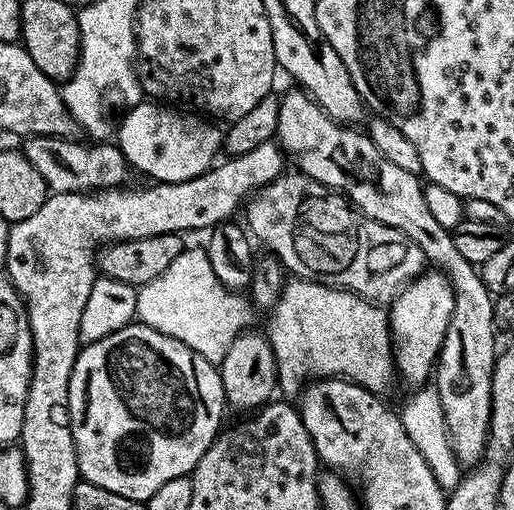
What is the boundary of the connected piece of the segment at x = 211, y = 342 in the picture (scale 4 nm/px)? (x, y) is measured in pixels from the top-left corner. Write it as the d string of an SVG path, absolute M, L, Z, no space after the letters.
M184 248L183 253L153 283L138 286L137 317L140 322L197 351L206 361L218 366L233 339L248 328L253 305L242 292L226 289L213 275L206 248Z

